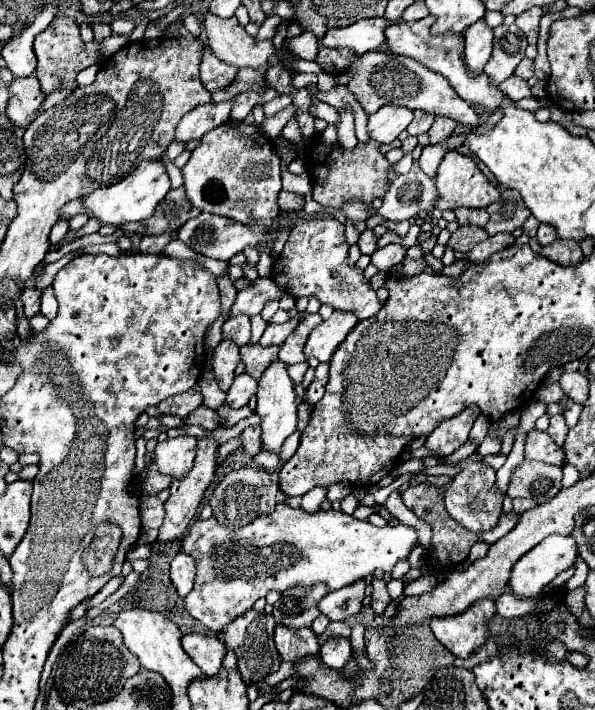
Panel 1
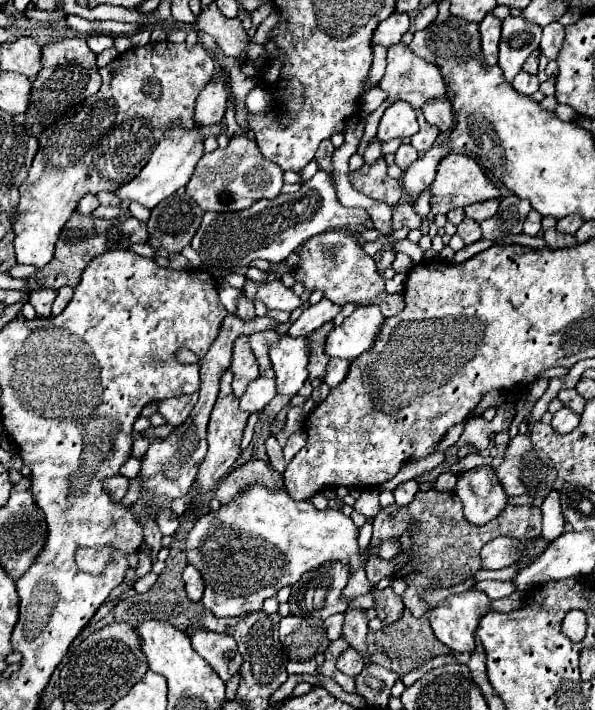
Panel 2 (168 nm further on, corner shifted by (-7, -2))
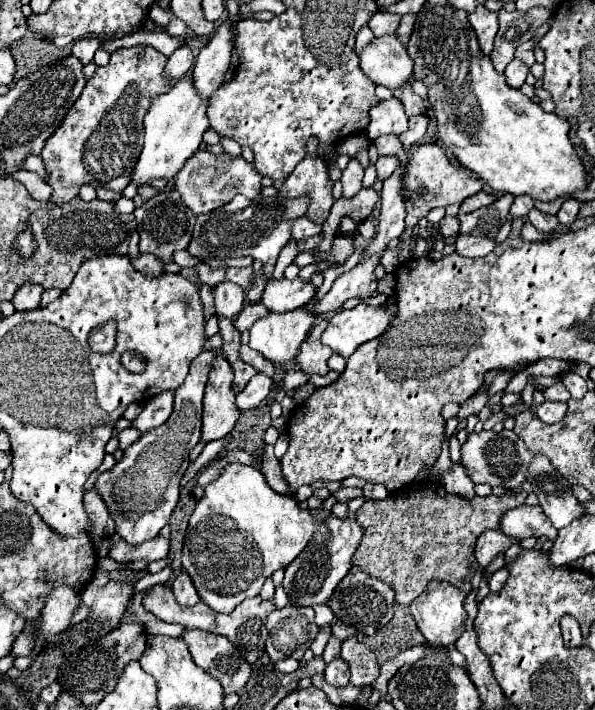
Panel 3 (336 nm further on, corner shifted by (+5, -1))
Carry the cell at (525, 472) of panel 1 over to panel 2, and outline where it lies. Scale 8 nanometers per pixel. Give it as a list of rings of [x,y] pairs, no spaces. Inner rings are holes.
[[[516,435],[508,443],[508,449],[506,449],[506,455],[504,455],[504,463],[496,469],[496,473],[498,473],[500,483],[504,485],[504,491],[510,497],[528,495],[532,499],[544,499],[552,491],[552,483],[558,477],[556,469],[552,465],[552,459],[544,451],[536,449],[528,435]]]

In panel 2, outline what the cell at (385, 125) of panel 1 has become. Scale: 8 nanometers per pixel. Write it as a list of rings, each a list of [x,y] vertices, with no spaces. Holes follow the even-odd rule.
[[[402,101],[392,103],[380,121],[378,127],[378,139],[380,141],[390,141],[390,139],[404,139],[404,137],[412,137],[414,133],[418,133],[418,113]]]

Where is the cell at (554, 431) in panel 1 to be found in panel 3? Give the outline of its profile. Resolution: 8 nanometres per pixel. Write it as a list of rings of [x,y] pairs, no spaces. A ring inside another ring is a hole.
[[[544,402],[538,406],[536,410],[538,418],[544,422],[544,424],[556,424],[560,418],[564,418],[566,414],[566,404],[564,402]]]

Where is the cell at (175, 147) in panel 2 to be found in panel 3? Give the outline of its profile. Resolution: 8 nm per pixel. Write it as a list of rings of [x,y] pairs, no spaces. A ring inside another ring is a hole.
[[[184,76],[166,94],[152,100],[150,110],[144,116],[144,148],[134,168],[132,180],[140,184],[146,184],[152,178],[172,180],[174,174],[184,166],[184,162],[198,150],[204,132],[210,128],[206,114],[208,104],[210,102],[206,98],[200,98],[190,76]]]

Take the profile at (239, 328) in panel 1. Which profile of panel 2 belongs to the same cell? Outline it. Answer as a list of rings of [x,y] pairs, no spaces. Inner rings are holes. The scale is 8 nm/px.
[[[242,297],[242,299],[238,301],[236,315],[238,315],[240,319],[244,319],[244,321],[250,321],[250,319],[254,319],[254,317],[256,317],[256,313],[254,313],[254,305],[252,305],[252,303],[250,303],[246,297]]]

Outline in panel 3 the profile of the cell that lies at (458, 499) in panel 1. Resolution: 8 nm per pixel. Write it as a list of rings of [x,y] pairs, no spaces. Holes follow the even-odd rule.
[[[454,462],[450,470],[442,472],[442,482],[448,492],[460,494],[466,498],[474,498],[474,482],[468,480],[468,474],[464,472],[464,466],[460,462]]]

